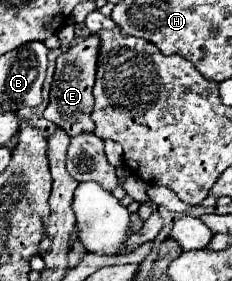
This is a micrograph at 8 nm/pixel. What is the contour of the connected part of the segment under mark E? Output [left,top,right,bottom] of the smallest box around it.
[43,34,99,136]

